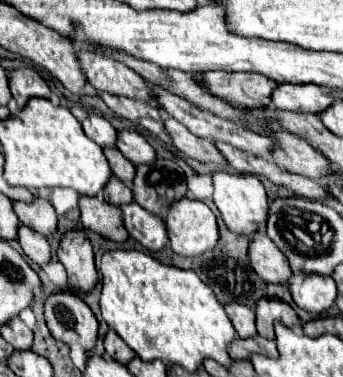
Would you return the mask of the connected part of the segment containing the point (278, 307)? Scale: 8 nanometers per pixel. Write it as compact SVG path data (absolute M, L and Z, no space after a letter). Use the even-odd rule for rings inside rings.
M261 299L255 305L255 325L257 325L257 333L273 339L275 331L273 331L273 323L279 321L287 327L293 327L297 321L297 313L291 309L291 305L287 305L285 301L279 299Z

